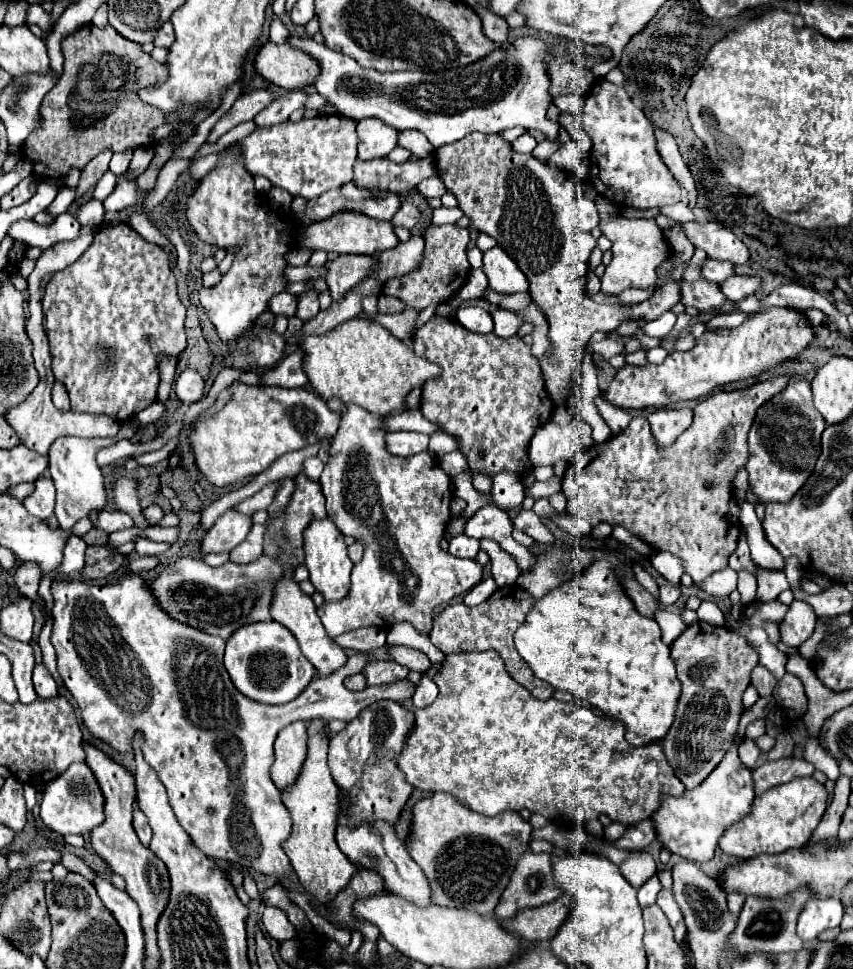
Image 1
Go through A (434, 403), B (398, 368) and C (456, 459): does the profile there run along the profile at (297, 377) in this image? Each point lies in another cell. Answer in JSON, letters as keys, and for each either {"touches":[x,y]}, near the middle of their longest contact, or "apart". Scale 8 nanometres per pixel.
{"A":"apart","B":{"touches":[302,367]},"C":"apart"}

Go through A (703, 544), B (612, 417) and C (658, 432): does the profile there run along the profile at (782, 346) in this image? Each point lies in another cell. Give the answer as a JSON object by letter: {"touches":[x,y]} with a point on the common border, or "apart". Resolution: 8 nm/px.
{"A":{"touches":[705,396]},"B":{"touches":[612,404]},"C":{"touches":[664,407]}}

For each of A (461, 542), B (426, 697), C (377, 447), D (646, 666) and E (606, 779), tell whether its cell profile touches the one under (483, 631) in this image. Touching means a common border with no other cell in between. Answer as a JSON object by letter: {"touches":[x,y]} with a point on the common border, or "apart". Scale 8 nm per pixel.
{"A":"apart","B":"apart","C":{"touches":[431,626]},"D":{"touches":[523,658]},"E":{"touches":[506,671]}}

